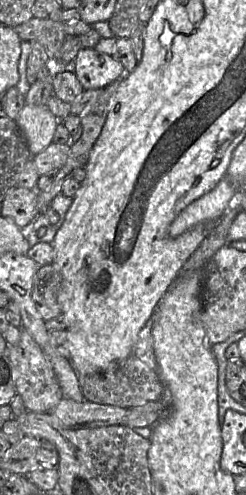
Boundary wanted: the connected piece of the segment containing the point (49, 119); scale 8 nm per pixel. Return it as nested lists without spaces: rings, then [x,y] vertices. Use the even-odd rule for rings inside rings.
[[[25,105],[17,124],[33,156],[45,150],[52,142],[58,118],[45,106]]]

